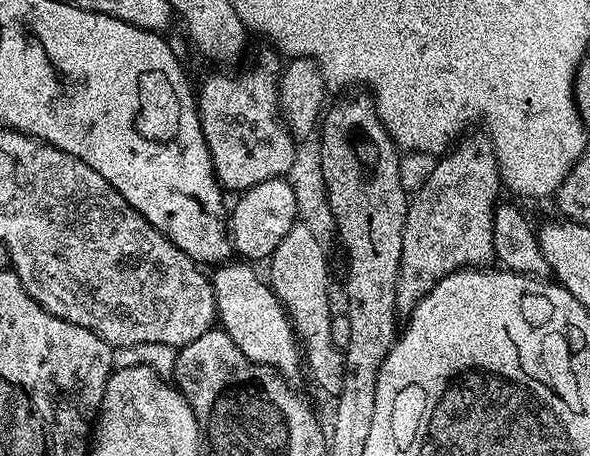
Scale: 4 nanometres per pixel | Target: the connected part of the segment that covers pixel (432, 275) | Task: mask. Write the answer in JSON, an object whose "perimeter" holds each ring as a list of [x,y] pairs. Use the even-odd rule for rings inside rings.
{"perimeter":[[[473,132],[471,135],[464,135],[459,138],[449,148],[448,152],[443,154],[439,158],[440,161],[432,169],[432,174],[424,181],[424,186],[417,191],[416,197],[414,196],[408,203],[408,214],[406,215],[406,223],[404,224],[404,230],[402,231],[402,263],[400,264],[400,270],[398,271],[398,283],[396,284],[396,308],[401,314],[411,314],[412,310],[416,308],[416,304],[420,302],[431,291],[434,286],[439,283],[443,277],[456,272],[457,269],[463,269],[465,267],[484,267],[493,260],[494,257],[494,209],[496,208],[498,201],[496,196],[499,195],[500,189],[502,190],[502,182],[500,180],[500,169],[496,166],[496,152],[492,146],[492,140],[483,132]]]}

